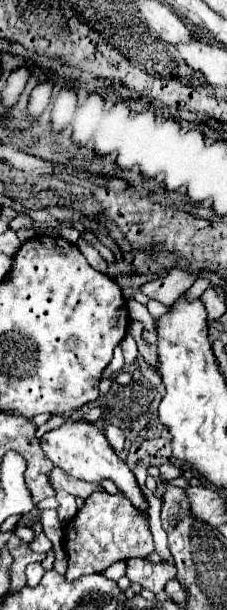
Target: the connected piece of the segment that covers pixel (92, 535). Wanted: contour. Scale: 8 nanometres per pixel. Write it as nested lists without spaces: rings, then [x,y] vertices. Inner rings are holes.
[[[92,492],[86,498],[86,506],[68,524],[64,548],[68,554],[66,578],[72,582],[84,574],[104,572],[108,566],[130,558],[148,558],[154,552],[154,540],[148,530],[148,520],[142,510],[132,506],[124,494]]]

